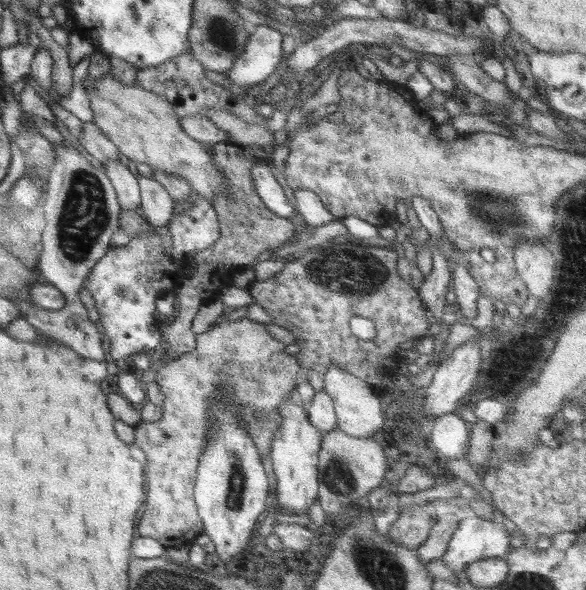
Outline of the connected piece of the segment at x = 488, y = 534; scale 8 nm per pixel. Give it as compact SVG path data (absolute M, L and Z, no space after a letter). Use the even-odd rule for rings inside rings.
M478 516L467 517L460 521L442 560L449 570L457 573L465 571L467 564L473 562L505 558L513 535L500 519L491 521Z

